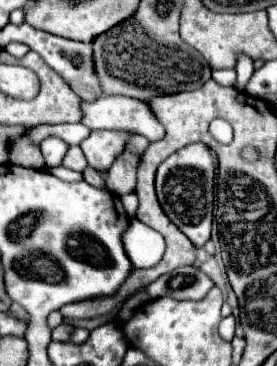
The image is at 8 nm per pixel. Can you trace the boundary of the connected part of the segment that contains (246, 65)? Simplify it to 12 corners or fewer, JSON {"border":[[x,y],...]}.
{"border":[[246,55],[236,63],[236,87],[244,91],[248,79],[254,73],[252,59]]}

